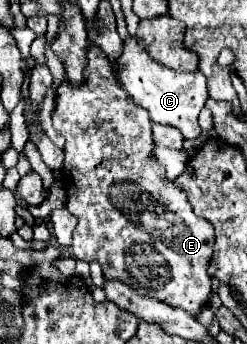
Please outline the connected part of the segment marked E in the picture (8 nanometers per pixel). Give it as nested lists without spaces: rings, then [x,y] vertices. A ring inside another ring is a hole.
[[[98,45],[88,47],[88,81],[80,89],[64,83],[58,87],[56,109],[52,115],[54,129],[64,135],[64,187],[68,191],[66,209],[78,217],[72,251],[76,259],[98,261],[106,279],[124,281],[138,293],[156,297],[168,305],[196,313],[206,307],[212,291],[208,261],[212,259],[214,229],[202,217],[192,213],[188,199],[172,181],[166,179],[164,167],[152,155],[152,121],[148,111],[128,97],[112,73],[112,65]]]

